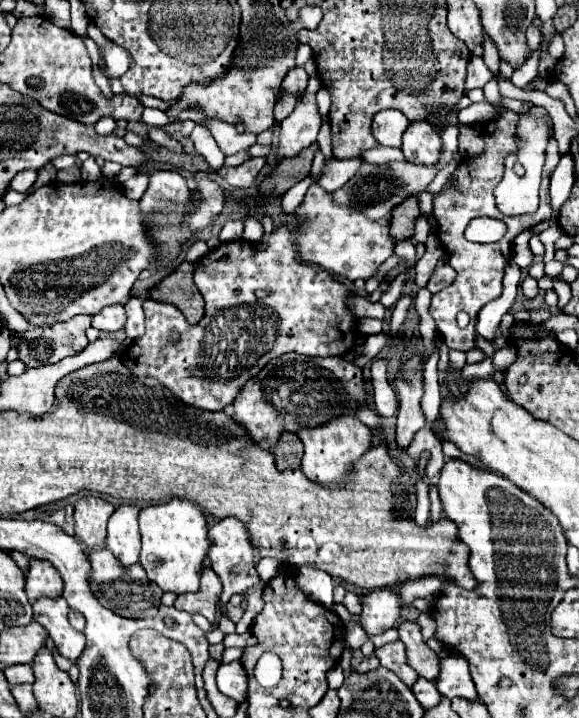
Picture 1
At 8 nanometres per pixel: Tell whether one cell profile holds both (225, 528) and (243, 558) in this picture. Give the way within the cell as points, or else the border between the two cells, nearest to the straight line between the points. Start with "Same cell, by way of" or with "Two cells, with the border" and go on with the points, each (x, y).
Same cell, by way of (246, 556)

